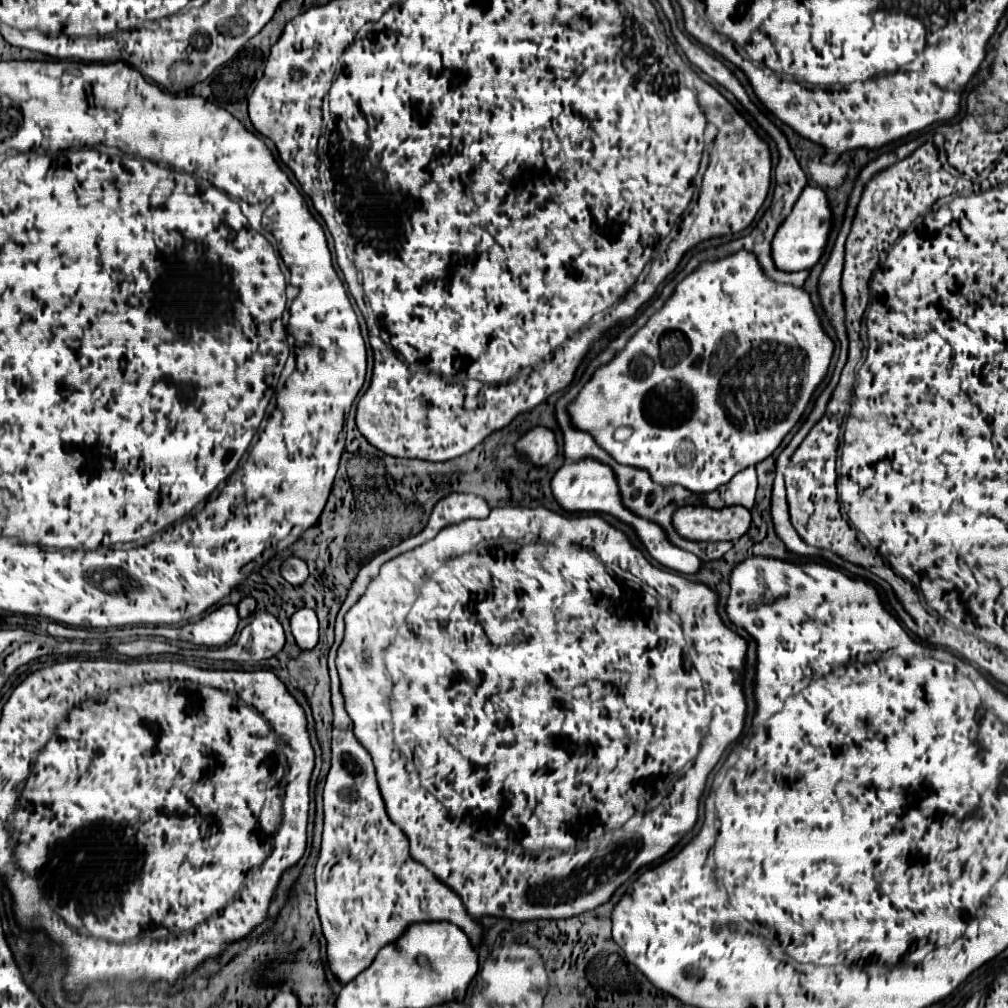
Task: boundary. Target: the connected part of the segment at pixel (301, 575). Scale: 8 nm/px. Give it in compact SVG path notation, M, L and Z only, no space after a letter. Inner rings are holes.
M296 556L286 558L280 570L282 570L284 580L288 580L288 582L294 584L294 586L304 584L306 578L308 578L308 566L306 566L306 562L300 560L300 558L296 558Z

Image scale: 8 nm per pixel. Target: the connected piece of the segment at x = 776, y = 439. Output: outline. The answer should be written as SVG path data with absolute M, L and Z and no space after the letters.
M738 250L734 254L728 254L726 258L714 260L714 262L702 262L692 274L688 274L672 292L672 296L664 302L664 306L650 316L650 320L628 340L624 350L612 358L612 362L606 362L604 366L596 368L580 394L568 404L568 416L576 430L584 430L596 438L598 446L606 450L618 464L624 466L636 466L640 470L648 470L652 482L668 488L668 486L684 486L686 490L694 494L706 494L716 490L718 486L724 486L730 482L740 470L748 466L756 466L764 458L768 458L786 438L786 434L798 424L802 418L806 406L810 404L816 388L826 378L830 360L834 354L834 342L824 332L820 316L810 300L810 294L792 284L780 284L772 282L762 270L762 266L756 262L756 256L746 250Z

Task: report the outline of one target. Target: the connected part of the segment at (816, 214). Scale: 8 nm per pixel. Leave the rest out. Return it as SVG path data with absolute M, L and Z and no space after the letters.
M806 186L798 198L794 210L782 222L782 226L778 228L776 238L772 242L772 258L774 258L776 266L784 272L812 268L824 254L828 236L830 236L830 228L832 228L832 208L826 198L826 192L822 188Z

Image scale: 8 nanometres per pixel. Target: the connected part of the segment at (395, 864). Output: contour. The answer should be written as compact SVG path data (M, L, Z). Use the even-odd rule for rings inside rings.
M332 680L332 706L331 766L324 786L324 832L316 864L316 902L326 938L328 968L340 984L348 984L374 962L384 946L396 942L410 924L430 920L454 922L478 950L484 936L482 922L466 914L454 890L410 858L406 834L388 818L372 756L352 730L338 680Z

